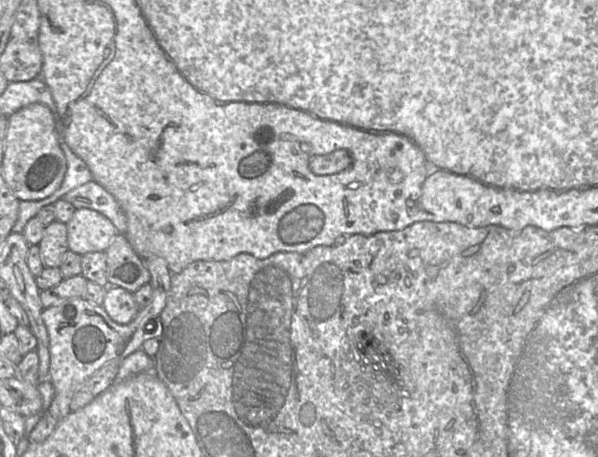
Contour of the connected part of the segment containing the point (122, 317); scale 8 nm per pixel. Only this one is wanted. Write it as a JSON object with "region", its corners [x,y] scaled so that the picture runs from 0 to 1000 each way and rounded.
{"region":[[[182,626],[171,661],[171,672],[179,689],[194,707],[209,711],[217,707],[232,674],[222,643],[202,628]]]}

